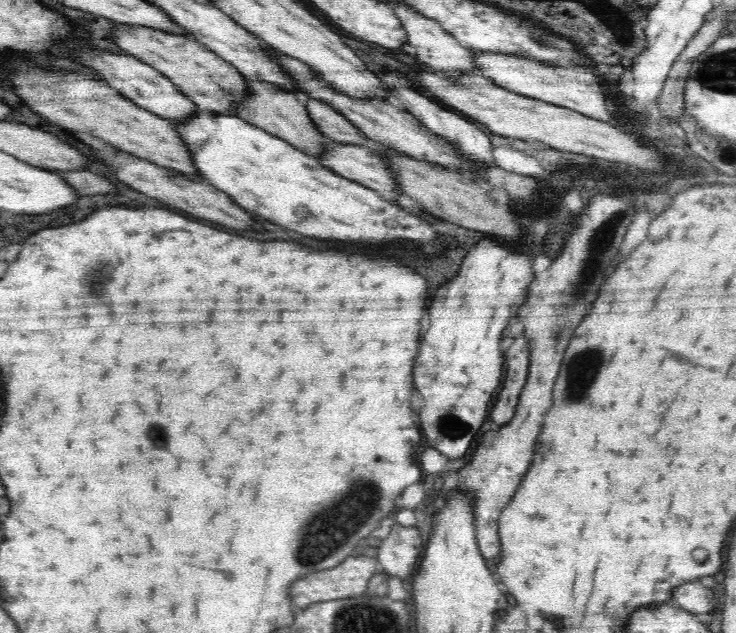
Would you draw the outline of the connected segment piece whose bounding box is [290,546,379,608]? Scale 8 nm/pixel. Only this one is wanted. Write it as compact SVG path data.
M362 546L362 552L360 554L354 552L354 556L348 556L338 566L334 566L334 568L328 570L322 570L322 572L316 572L316 574L310 574L306 578L300 578L300 582L292 584L292 590L290 590L292 608L308 608L310 604L316 604L316 602L362 596L366 592L370 578L379 570L379 562L376 556L376 547L368 546L368 548L364 548Z

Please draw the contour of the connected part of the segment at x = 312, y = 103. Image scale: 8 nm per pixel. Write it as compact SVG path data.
M305 98L304 102L314 127L334 143L365 146L372 143L356 125L348 121L344 115L340 114L340 111L336 111L328 103L310 98Z

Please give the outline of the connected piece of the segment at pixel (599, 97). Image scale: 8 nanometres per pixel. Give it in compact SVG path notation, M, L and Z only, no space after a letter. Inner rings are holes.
M470 49L474 53L476 65L480 75L489 78L496 86L518 92L524 96L549 102L553 105L563 106L570 110L588 115L607 123L618 122L614 106L608 100L606 90L602 88L598 78L586 68L576 65L574 68L564 68L556 64L543 64L522 58L509 56L509 54L494 54L493 52L480 52Z

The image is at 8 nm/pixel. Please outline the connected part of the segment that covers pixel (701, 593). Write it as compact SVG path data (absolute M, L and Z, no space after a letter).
M688 582L674 590L674 596L668 604L676 606L676 608L684 608L688 612L696 612L697 616L706 614L706 612L712 612L715 609L714 592L700 582Z

